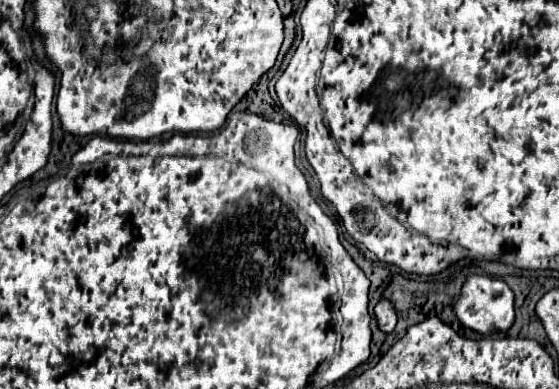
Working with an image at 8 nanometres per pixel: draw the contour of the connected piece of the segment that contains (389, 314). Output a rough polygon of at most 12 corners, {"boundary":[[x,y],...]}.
{"boundary":[[381,299],[375,305],[377,325],[391,333],[397,323],[393,303]]}

